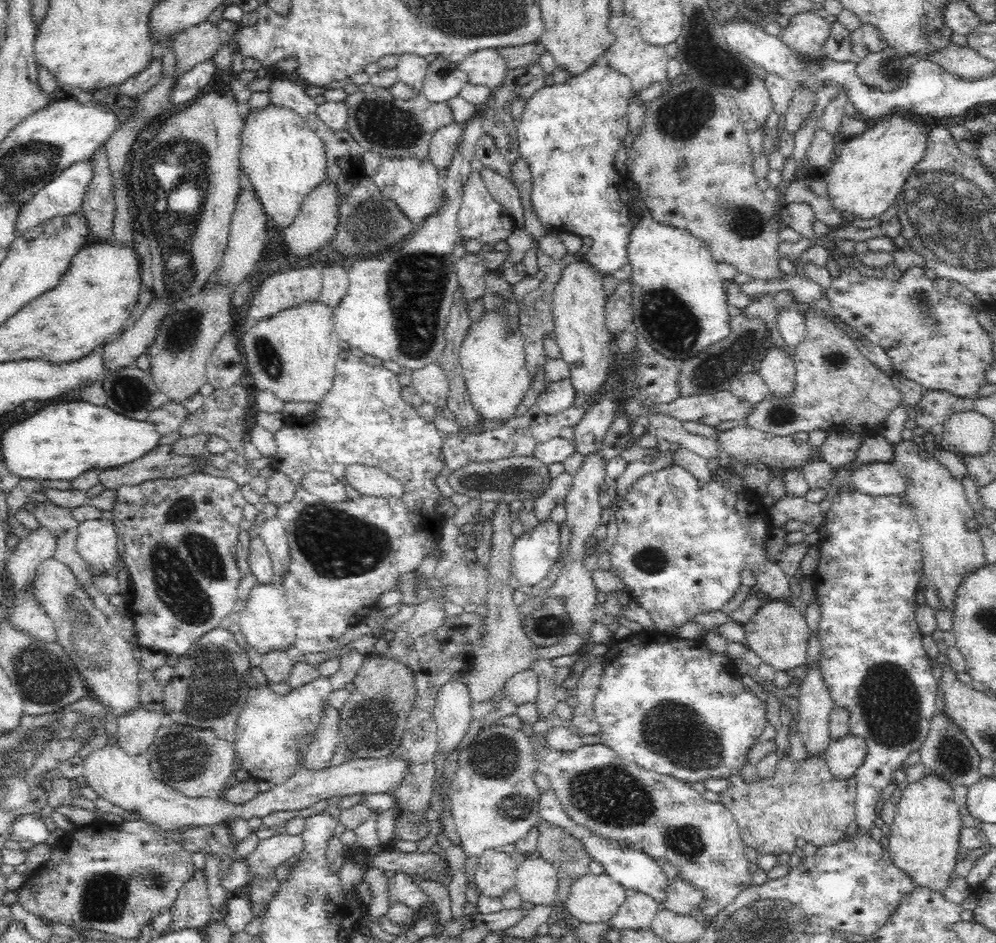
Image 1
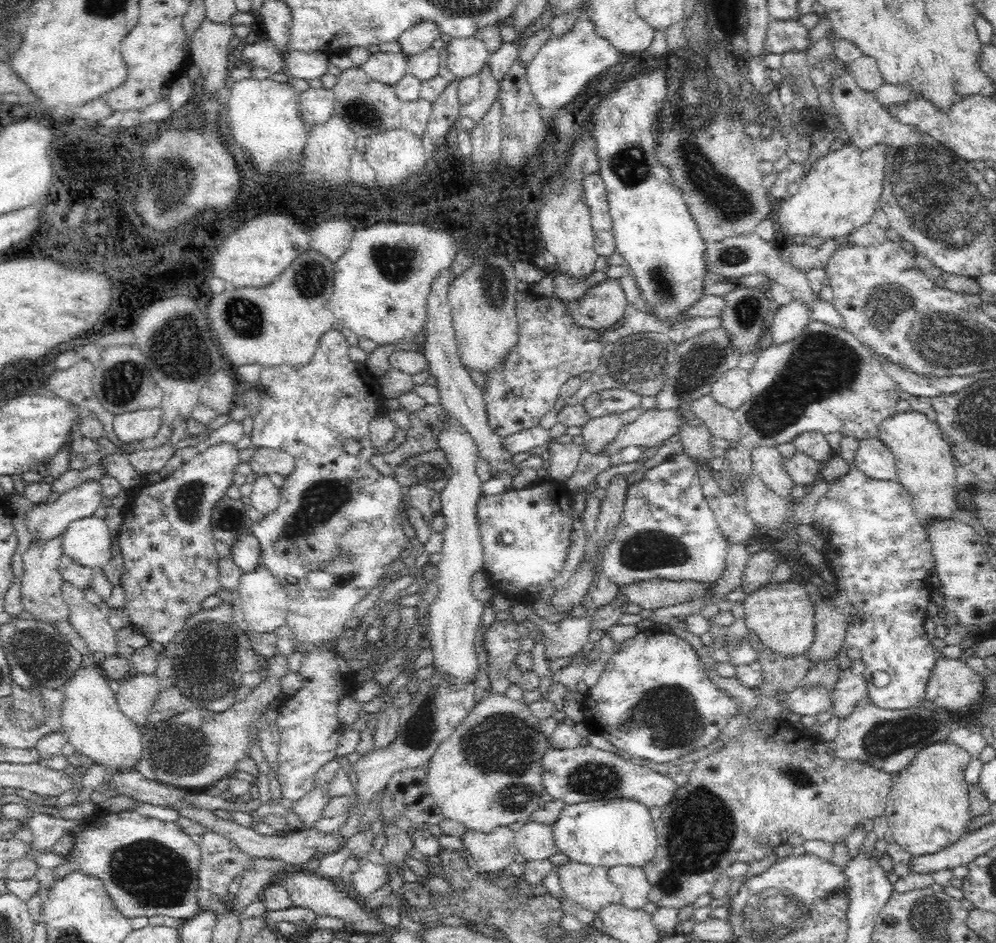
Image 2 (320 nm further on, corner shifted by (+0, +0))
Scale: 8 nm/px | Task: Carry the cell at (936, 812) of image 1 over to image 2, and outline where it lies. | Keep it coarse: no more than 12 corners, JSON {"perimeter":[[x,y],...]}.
{"perimeter":[[944,740],[896,774],[884,814],[917,857],[965,835],[971,755]]}

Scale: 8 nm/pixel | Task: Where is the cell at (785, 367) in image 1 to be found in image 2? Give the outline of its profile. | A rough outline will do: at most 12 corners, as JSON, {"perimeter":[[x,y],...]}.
{"perimeter":[[792,299],[770,321],[774,344],[790,342],[811,321]]}

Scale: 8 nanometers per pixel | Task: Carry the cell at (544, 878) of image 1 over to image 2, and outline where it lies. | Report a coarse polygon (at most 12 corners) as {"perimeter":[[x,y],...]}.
{"perimeter":[[525,823],[515,841],[526,861],[558,853],[553,826]]}

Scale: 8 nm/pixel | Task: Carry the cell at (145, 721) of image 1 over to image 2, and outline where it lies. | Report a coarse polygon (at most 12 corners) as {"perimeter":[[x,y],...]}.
{"perimeter":[[158,677],[120,682],[117,704],[140,728],[160,693]]}

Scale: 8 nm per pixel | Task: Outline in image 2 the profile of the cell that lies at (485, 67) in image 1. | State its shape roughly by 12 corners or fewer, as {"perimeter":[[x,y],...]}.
{"perimeter":[[474,36],[450,39],[446,66],[458,79],[478,75],[490,56]]}

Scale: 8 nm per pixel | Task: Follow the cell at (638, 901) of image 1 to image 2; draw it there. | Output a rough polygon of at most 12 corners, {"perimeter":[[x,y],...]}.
{"perimeter":[[640,867],[607,869],[622,905],[642,909],[651,884]]}

